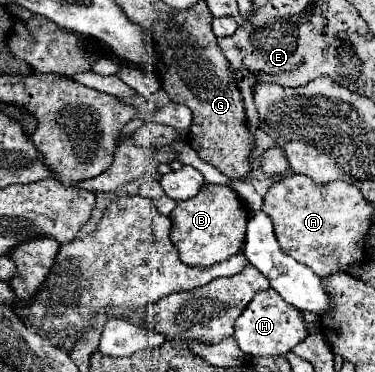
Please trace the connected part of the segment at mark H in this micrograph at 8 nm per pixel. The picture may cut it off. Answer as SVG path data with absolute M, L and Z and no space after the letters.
M270 287L266 291L258 291L242 315L236 319L234 339L248 355L284 355L292 351L300 341L304 341L306 335L308 329L300 309L286 303L280 295L276 295L276 289Z

